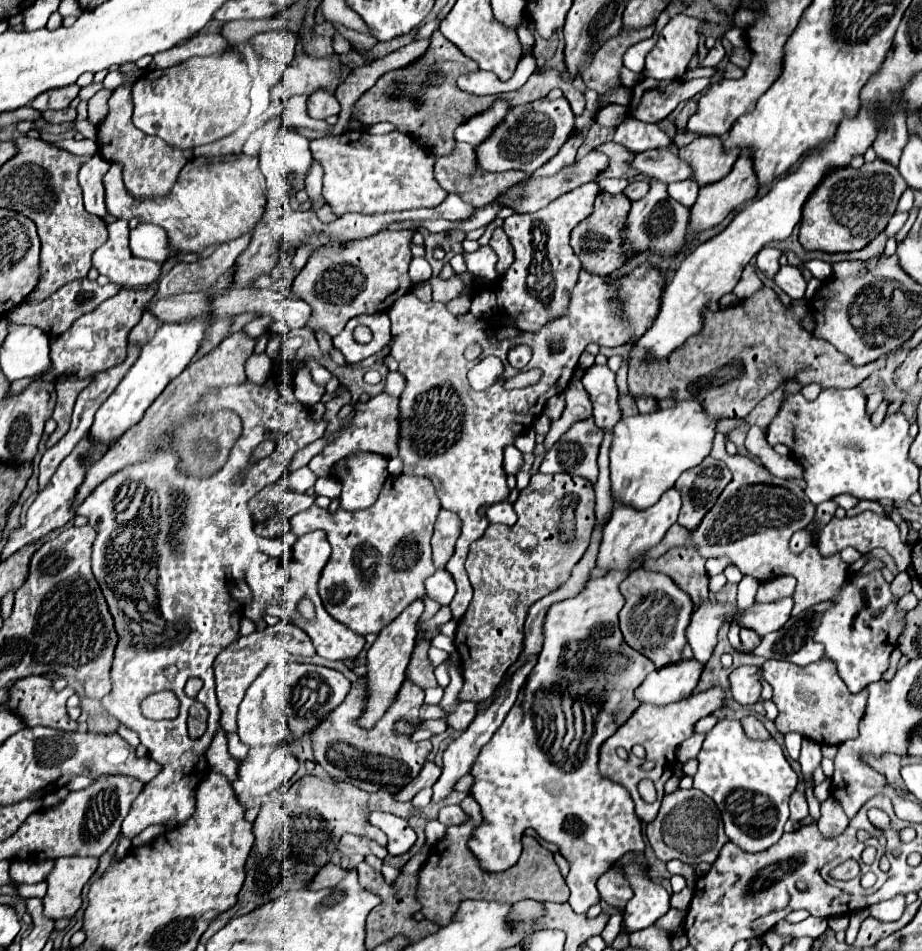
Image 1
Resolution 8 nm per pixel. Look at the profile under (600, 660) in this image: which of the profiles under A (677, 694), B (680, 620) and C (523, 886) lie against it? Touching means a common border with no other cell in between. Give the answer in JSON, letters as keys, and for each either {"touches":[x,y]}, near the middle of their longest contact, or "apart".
{"A":{"touches":[638,686]},"B":{"touches":[621,631]},"C":{"touches":[473,835]}}

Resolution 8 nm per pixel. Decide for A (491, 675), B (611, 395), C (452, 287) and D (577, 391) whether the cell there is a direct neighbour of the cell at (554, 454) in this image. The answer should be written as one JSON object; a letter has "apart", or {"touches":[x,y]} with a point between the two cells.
{"A":{"touches":[569,474]},"B":{"touches":[596,424]},"C":"apart","D":{"touches":[567,431]}}

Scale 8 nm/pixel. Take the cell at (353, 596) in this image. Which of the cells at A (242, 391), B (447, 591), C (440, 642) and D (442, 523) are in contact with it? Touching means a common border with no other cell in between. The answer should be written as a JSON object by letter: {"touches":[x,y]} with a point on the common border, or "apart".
{"A":{"touches":[297,513]},"B":{"touches":[425,581]},"C":"apart","D":{"touches":[431,539]}}

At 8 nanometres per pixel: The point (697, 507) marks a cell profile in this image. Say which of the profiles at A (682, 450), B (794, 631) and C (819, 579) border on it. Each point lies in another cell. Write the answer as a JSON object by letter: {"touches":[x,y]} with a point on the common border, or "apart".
{"A":{"touches":[687,469]},"B":"apart","C":{"touches":[713,503]}}

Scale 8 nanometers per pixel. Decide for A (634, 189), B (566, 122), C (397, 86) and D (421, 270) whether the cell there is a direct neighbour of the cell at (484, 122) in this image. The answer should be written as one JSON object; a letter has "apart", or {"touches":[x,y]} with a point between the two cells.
{"A":"apart","B":{"touches":[495,129]},"C":{"touches":[471,117]},"D":"apart"}

